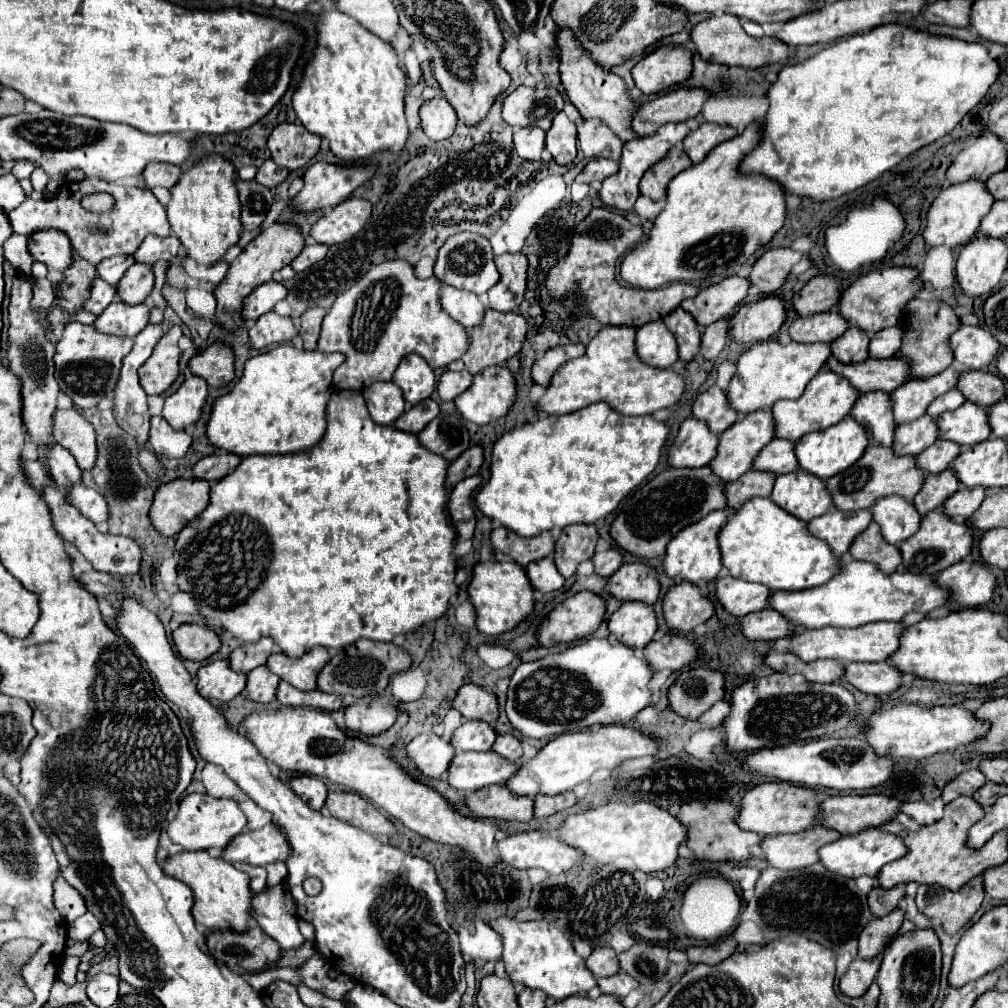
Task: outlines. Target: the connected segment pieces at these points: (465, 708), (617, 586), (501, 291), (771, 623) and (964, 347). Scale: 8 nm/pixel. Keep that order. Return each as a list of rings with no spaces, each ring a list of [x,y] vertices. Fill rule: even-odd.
[[[464,684],[458,690],[452,708],[458,710],[466,720],[482,720],[488,724],[494,724],[498,720],[496,696],[476,684]]]
[[[628,562],[608,578],[606,592],[622,602],[644,602],[652,606],[658,600],[660,584],[650,566],[642,562]]]
[[[500,254],[494,258],[500,272],[498,284],[488,290],[488,304],[500,312],[514,312],[524,300],[528,260],[520,254]]]
[[[764,608],[762,612],[752,612],[740,618],[742,634],[748,640],[778,640],[792,634],[794,626],[782,622],[782,616],[778,612],[772,612],[772,608]]]
[[[960,324],[960,328],[950,336],[950,346],[954,360],[968,370],[984,370],[1000,348],[988,330],[966,324]]]

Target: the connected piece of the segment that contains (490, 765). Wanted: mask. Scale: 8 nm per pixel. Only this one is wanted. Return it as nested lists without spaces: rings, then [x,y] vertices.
[[[456,752],[446,772],[446,782],[468,794],[490,784],[504,784],[514,772],[516,764],[496,752]]]

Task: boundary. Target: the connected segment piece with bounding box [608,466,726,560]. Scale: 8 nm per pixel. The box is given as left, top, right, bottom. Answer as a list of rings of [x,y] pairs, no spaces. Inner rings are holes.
[[[708,466],[704,468],[668,468],[654,476],[650,482],[634,490],[618,508],[614,522],[610,524],[610,536],[618,548],[638,558],[658,558],[666,552],[666,544],[686,526],[702,520],[714,510],[726,508],[726,496],[722,492],[724,482],[718,480]]]

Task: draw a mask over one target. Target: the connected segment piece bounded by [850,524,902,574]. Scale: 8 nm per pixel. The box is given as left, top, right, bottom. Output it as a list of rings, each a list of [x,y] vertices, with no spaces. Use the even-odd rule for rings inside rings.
[[[870,524],[866,532],[862,532],[850,546],[850,556],[854,560],[872,562],[884,574],[892,574],[900,566],[900,552],[896,546],[890,546],[882,540],[876,524]]]

